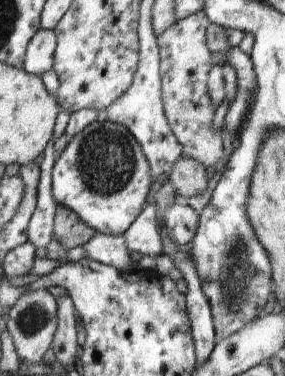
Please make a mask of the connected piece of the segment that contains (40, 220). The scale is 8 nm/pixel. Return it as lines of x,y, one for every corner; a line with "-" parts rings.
53,141
43,150
43,161
39,165
36,206
26,232
28,241
38,247
47,247
52,240
55,212
58,206
52,194
52,171
55,163

